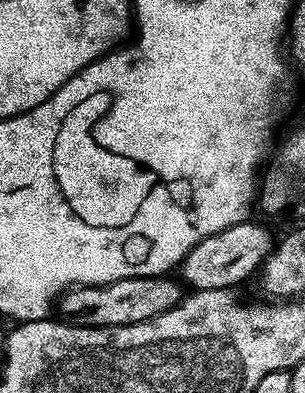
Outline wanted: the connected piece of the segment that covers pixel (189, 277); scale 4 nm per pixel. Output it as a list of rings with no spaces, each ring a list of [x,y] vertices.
[[[248,220],[201,240],[200,244],[195,245],[183,258],[179,272],[183,274],[182,281],[188,287],[191,285],[194,291],[231,290],[260,271],[274,246],[274,236],[272,238],[270,232],[255,223],[255,220]]]

